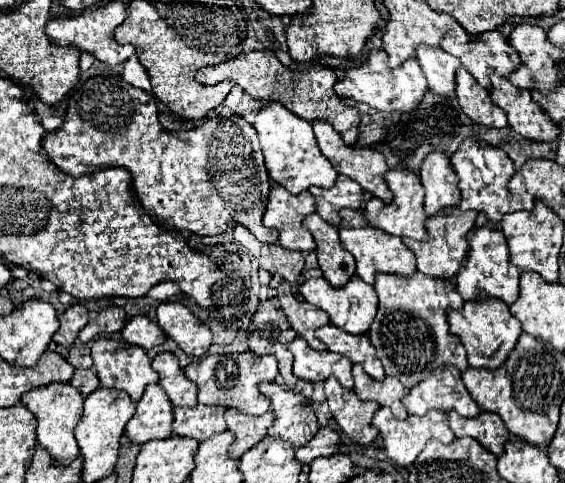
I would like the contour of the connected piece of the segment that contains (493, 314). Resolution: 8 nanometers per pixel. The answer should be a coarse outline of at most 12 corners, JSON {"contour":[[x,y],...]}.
{"contour":[[494,298],[448,312],[472,368],[494,370],[516,348],[520,322]]}

